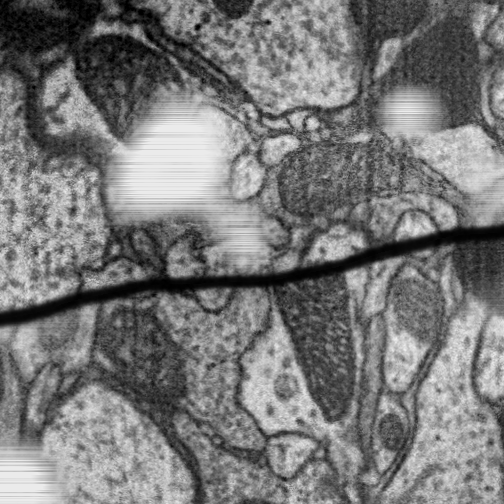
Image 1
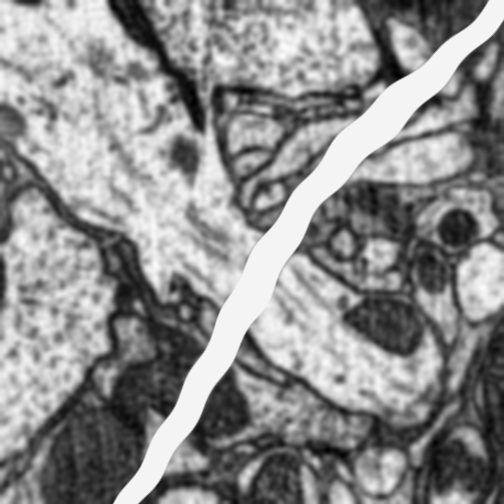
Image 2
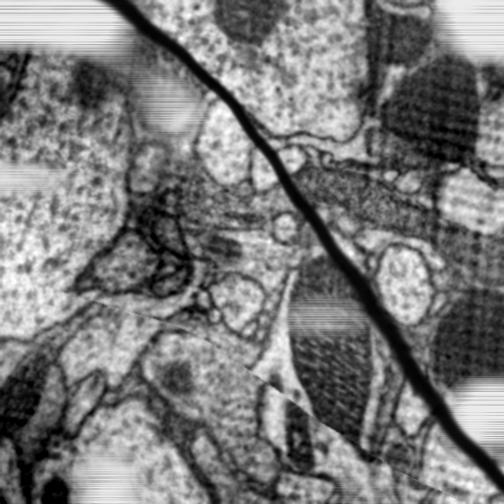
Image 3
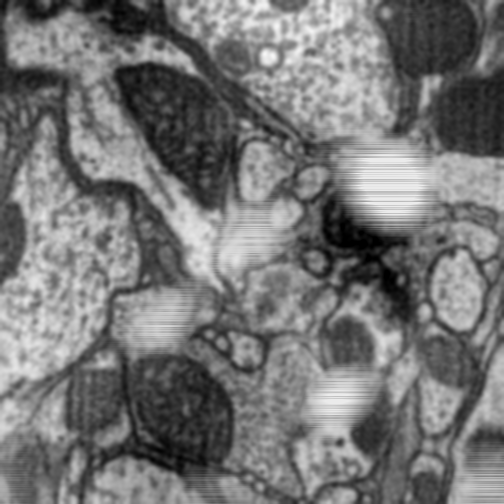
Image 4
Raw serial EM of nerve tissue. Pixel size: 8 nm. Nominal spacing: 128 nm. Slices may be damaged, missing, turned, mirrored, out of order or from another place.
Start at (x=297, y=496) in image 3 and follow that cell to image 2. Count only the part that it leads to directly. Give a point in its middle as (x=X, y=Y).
(x=377, y=471)

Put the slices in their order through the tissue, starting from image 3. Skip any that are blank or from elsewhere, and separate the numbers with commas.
3, 1, 4, 2

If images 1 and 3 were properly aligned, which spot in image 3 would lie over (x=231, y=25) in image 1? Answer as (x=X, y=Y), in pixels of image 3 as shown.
(x=240, y=48)

